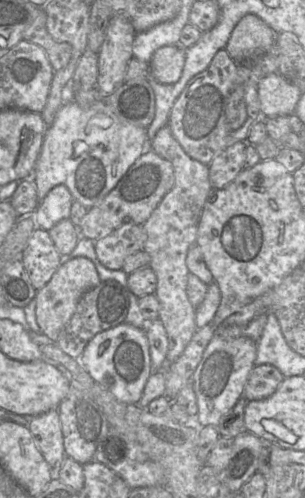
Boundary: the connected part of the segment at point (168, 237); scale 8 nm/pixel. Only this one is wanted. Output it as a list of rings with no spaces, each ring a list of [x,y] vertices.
[[[168,125],[158,130],[151,140],[151,149],[171,162],[175,177],[175,184],[171,191],[163,197],[143,224],[146,232],[143,251],[149,254],[149,267],[157,277],[155,295],[160,303],[159,319],[168,337],[167,367],[179,358],[198,329],[195,322],[195,308],[190,303],[186,292],[189,274],[186,257],[189,248],[197,244],[201,214],[214,188],[210,183],[209,166],[191,158],[175,139]]]

